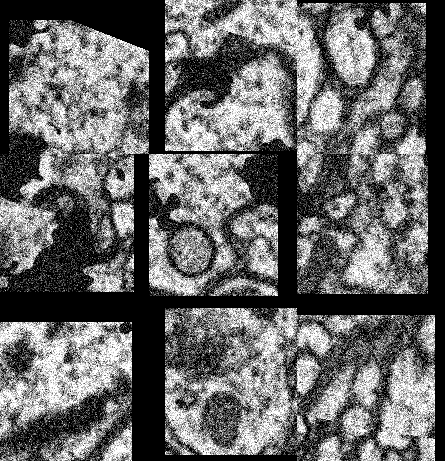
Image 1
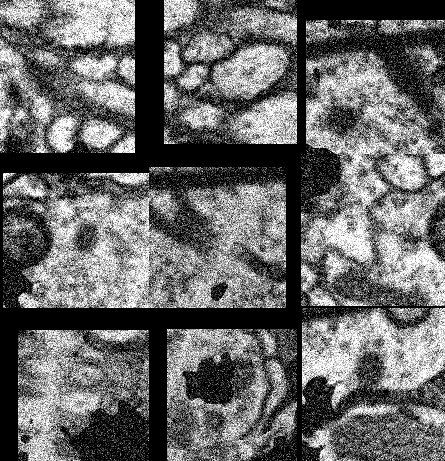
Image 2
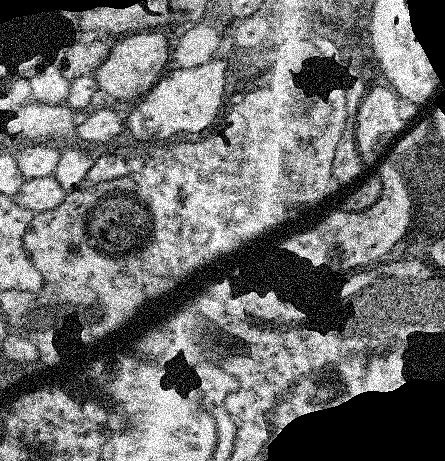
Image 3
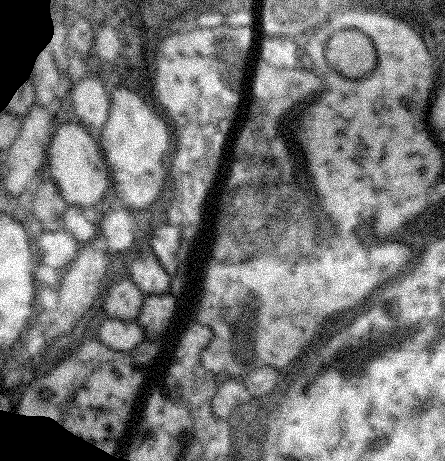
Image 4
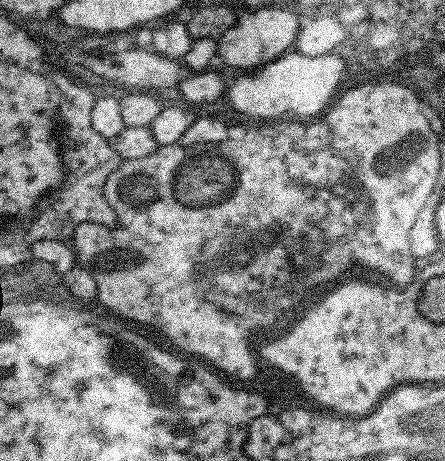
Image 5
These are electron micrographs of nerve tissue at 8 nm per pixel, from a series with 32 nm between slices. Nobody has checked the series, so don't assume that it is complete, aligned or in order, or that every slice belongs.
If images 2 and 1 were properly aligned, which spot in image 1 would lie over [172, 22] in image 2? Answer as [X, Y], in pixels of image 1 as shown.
[427, 448]

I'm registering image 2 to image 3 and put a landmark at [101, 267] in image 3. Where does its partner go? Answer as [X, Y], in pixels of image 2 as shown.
[431, 264]

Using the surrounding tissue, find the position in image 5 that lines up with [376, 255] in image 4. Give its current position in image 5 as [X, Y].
[232, 347]

